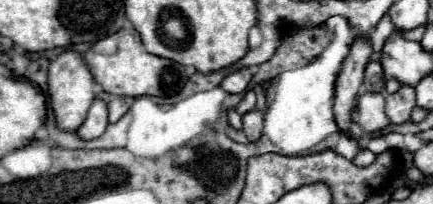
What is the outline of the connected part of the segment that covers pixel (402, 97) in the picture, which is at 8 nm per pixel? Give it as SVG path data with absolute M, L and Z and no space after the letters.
M401 86L395 94L385 100L385 114L393 124L405 124L415 108L415 90L411 86Z

